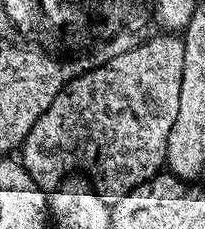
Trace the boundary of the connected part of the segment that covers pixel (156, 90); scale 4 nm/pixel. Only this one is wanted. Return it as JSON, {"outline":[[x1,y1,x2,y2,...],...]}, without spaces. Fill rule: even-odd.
{"outline":[[162,32,159,38,150,38,147,42,146,39,139,41,138,46,132,48,130,52,124,52,112,60,102,62,98,66,93,66,91,70,78,74,57,94,52,100,52,104,48,104,48,108,40,116,40,120,36,120,36,124,32,124,28,136,23,140,20,147,21,165,27,170,28,175,32,176,32,180,36,184,43,188,53,188,61,186,63,182,67,181,69,174,66,173,69,170,76,169,78,161,82,158,83,164,90,169,91,179,89,178,89,181,92,183,93,189,106,196,117,196,132,192,140,184,147,182,148,179,155,178,166,166,168,132,172,132,172,124,176,124,176,116,180,113,180,80,184,80,184,41,177,33]]}

